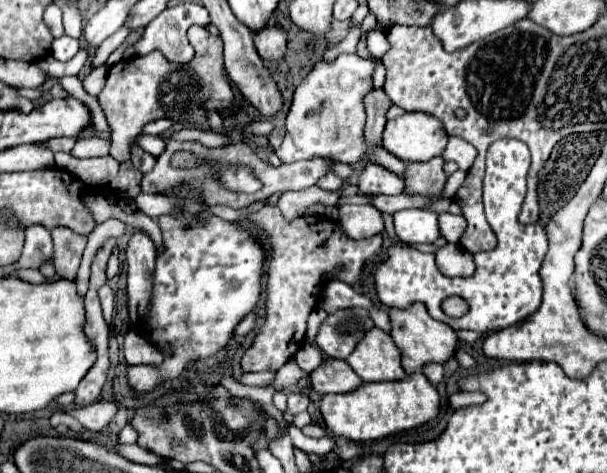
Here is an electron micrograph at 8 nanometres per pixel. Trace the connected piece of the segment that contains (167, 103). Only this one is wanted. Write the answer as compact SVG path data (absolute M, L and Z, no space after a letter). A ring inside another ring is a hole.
M201 26L189 30L187 36L189 44L195 48L195 56L183 66L169 62L167 58L163 58L161 52L154 51L143 58L131 58L131 62L121 62L121 66L113 66L113 70L109 70L107 84L97 98L111 128L111 156L115 160L129 160L129 140L153 120L169 118L201 128L207 124L207 116L211 112L223 112L233 106L233 88L223 76L221 38L209 34ZM181 68L183 74L179 74Z

